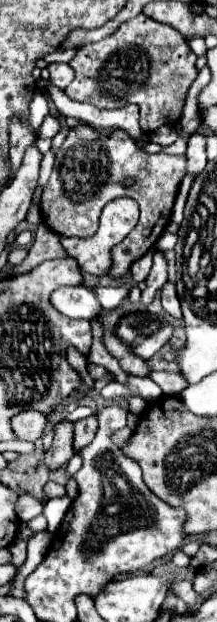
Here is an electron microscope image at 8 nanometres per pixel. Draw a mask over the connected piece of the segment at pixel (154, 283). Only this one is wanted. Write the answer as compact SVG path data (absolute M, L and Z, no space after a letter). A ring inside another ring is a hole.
M156 251L154 253L154 265L148 273L148 279L146 279L146 289L142 291L142 303L150 303L156 295L156 291L160 291L166 283L166 277L168 277L168 265L164 261L164 253L162 251Z

